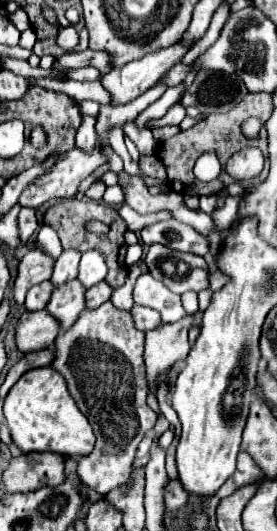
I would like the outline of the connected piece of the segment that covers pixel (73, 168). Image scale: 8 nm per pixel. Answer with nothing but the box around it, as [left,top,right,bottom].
[18,149,104,209]

